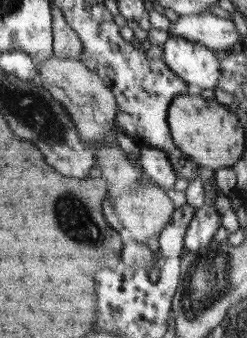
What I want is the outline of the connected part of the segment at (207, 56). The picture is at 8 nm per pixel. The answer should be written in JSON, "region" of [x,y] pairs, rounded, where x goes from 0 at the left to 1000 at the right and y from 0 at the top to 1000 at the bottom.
{"region":[[[717,107],[676,109],[656,133],[660,183],[757,254],[862,260],[891,228],[891,178],[870,151]]]}

